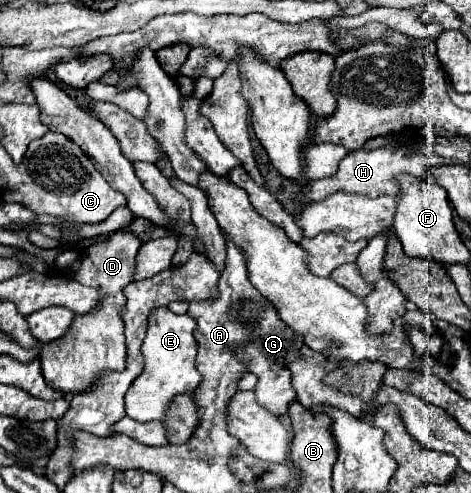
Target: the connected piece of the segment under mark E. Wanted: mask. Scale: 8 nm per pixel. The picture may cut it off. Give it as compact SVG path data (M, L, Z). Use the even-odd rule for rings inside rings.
M167 307L155 309L149 317L147 337L141 345L145 357L145 371L133 381L125 395L125 411L135 421L165 419L171 401L177 395L191 395L201 385L201 373L195 367L197 341L193 337L197 323L189 315L175 315Z

